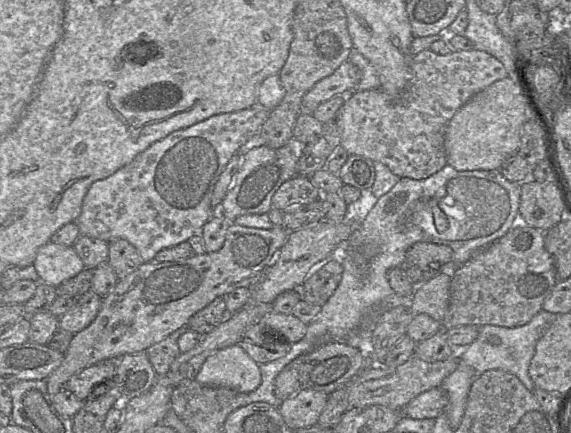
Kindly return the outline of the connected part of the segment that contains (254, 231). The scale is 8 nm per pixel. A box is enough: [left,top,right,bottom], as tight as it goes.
[45,223,289,395]

